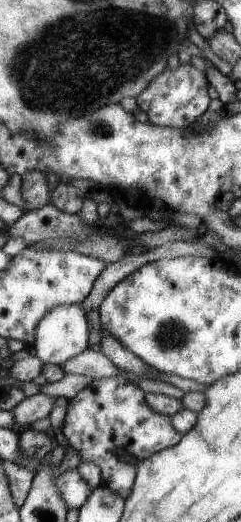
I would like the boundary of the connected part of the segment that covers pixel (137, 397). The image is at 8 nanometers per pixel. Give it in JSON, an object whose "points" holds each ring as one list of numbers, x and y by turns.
{"points":[[112,376,93,379,87,388,81,389,80,393,68,400,64,433,69,445,78,453,81,461,98,464,103,485,119,492,124,499,130,495,139,463,160,450,176,445,183,436,173,429,167,415,156,413,146,403,145,397,144,391,134,383,122,376]]}

